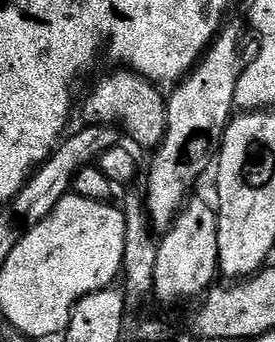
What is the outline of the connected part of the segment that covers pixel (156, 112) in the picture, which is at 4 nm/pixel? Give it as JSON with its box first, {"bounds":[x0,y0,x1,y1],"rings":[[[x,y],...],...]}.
{"bounds":[85,67,167,151],"rings":[[[121,67],[109,71],[105,78],[93,89],[93,94],[85,101],[85,121],[123,128],[129,132],[131,139],[139,143],[142,150],[153,151],[165,137],[167,111],[165,110],[166,94],[160,93],[154,82]]]}

